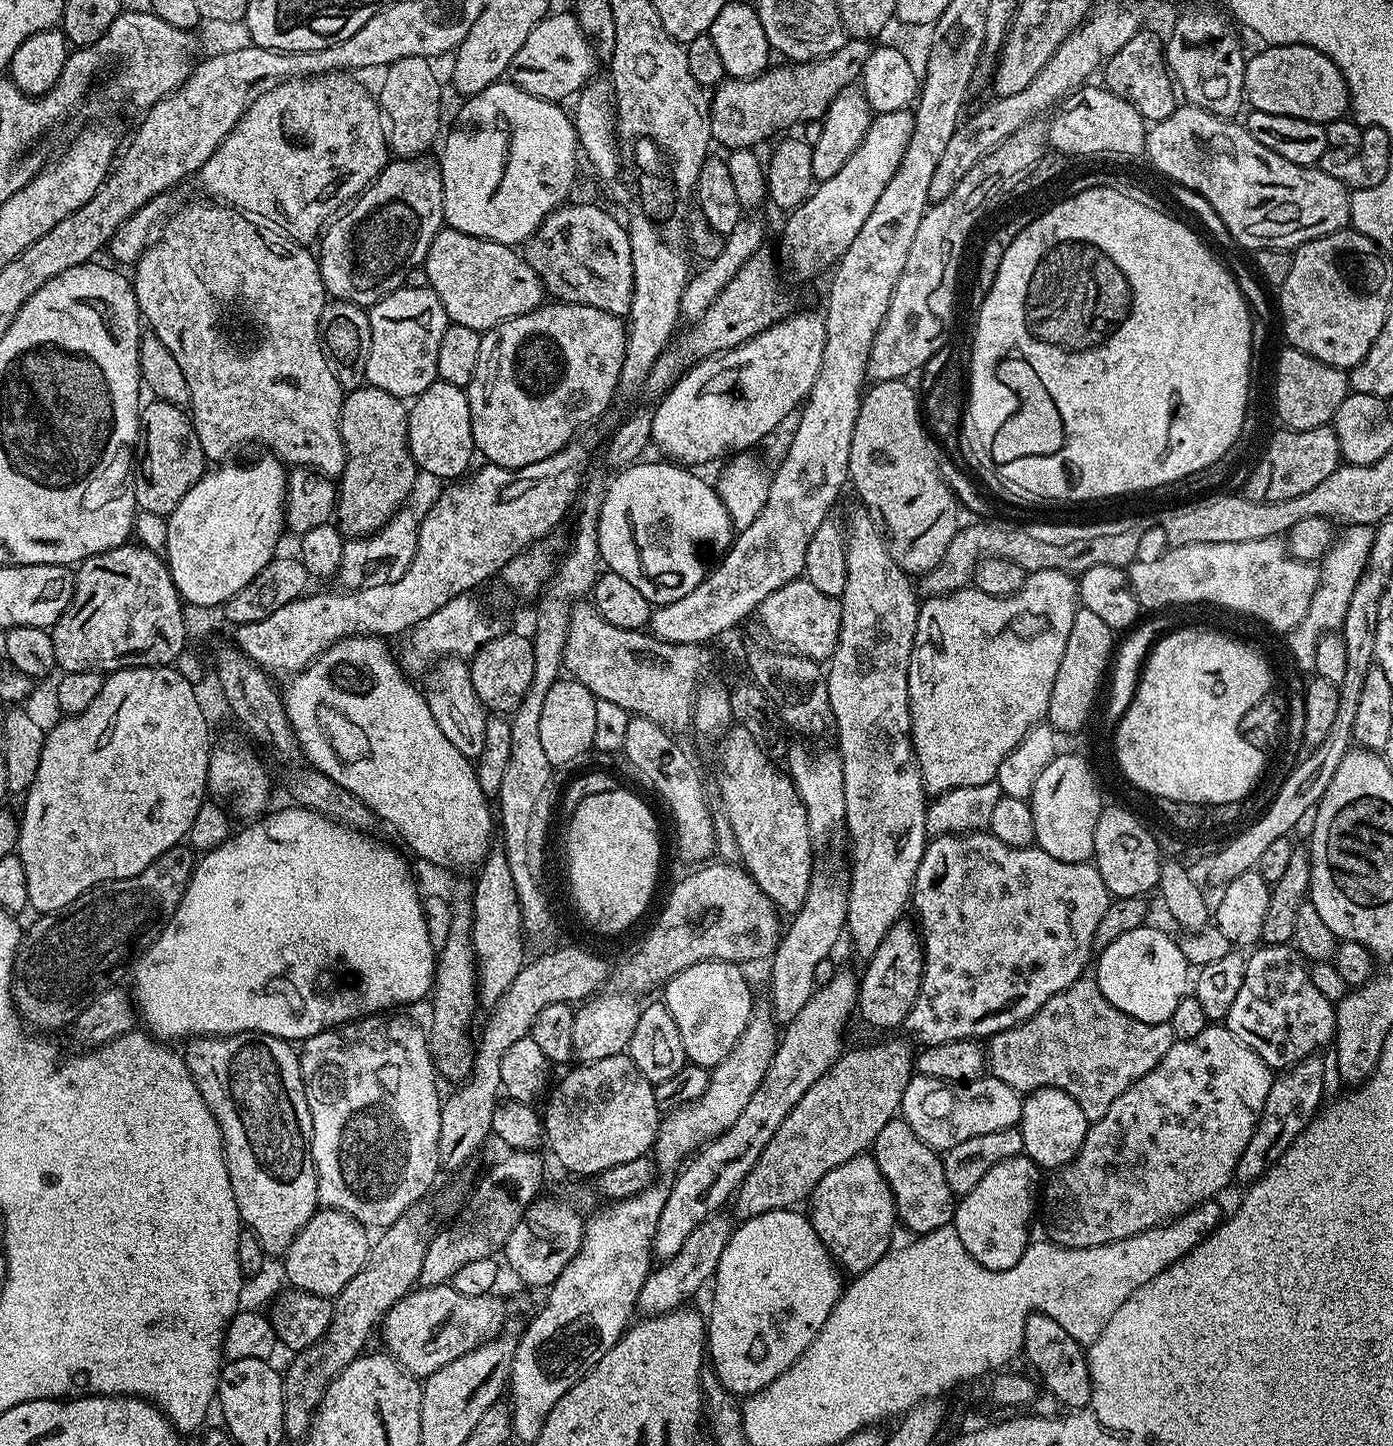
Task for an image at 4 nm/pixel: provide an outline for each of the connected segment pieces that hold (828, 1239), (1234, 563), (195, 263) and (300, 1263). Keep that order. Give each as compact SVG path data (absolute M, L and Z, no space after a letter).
M871 1154L852 1157L826 1173L811 1192L811 1202L810 1219L814 1230L845 1273L859 1274L870 1270L870 1266L893 1247L892 1227L898 1224L896 1203Z
M1276 538L1169 547L1167 551L1153 560L1133 559L1127 565L1128 583L1141 609L1168 608L1171 604L1221 604L1257 616L1262 623L1287 634L1307 615L1320 584L1317 569L1309 561L1296 559Z
M204 202L208 204L188 204L180 213L177 211L163 225L162 231L159 233L158 239L153 243L152 247L148 248L140 255L139 260L134 265L136 276L131 277L132 289L136 292L136 301L140 307L140 315L146 321L147 327L155 332L156 337L162 342L162 346L166 346L166 350L170 350L170 354L174 354L174 359L178 362L178 367L182 370L182 375L186 378L186 386L190 386L190 398L188 404L190 405L190 415L192 417L192 425L198 434L198 438L202 442L202 450L204 451L205 461L212 462L212 460L220 460L216 462L224 462L228 455L231 454L235 448L240 448L243 444L265 444L269 448L269 453L275 454L285 465L299 466L301 468L313 468L315 472L320 472L323 476L329 478L338 478L344 472L344 443L342 442L342 434L340 433L340 411L342 410L342 402L346 395L345 389L341 388L338 378L334 378L332 367L328 364L325 357L323 347L320 342L320 315L326 303L326 293L324 290L324 283L322 282L322 274L320 273L320 262L315 255L308 253L309 249L303 244L298 244L294 240L289 240L283 234L275 234L267 240L266 237L260 233L261 225L257 223L251 215L245 214L223 202Z
M321 1207L302 1226L288 1251L283 1253L284 1276L298 1292L309 1292L315 1296L334 1298L362 1270L368 1257L370 1232L363 1224L350 1218L345 1212Z

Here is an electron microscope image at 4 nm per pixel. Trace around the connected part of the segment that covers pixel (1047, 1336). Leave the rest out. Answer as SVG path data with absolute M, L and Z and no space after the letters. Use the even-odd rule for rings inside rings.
M1034 1312L1028 1316L1023 1330L1023 1353L1038 1372L1039 1381L1051 1394L1070 1410L1085 1409L1092 1398L1092 1380L1089 1377L1087 1355L1066 1330L1058 1326L1048 1315Z

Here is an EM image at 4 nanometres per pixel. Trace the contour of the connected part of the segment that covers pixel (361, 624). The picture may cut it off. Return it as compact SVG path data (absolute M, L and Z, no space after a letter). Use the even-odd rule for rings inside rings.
M577 438L562 450L550 454L550 458L542 458L542 462L534 462L530 466L499 468L497 464L485 463L484 468L477 467L459 482L449 483L445 487L448 489L429 506L428 513L419 517L420 529L414 562L410 562L406 574L402 574L398 582L386 586L339 590L340 592L320 592L317 596L305 594L282 606L282 610L274 610L274 614L270 614L270 618L262 618L262 622L239 625L235 629L235 647L273 677L291 678L315 662L331 644L336 644L347 636L393 638L399 632L407 633L418 622L430 618L434 610L442 610L446 602L471 593L476 590L472 588L486 583L491 576L493 579L506 562L510 562L510 558L548 538L563 522L564 515L567 512L569 515L589 475L588 463L591 460L591 446L583 438Z

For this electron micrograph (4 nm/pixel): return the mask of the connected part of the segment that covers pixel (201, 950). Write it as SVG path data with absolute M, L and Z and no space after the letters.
M291 806L292 808L284 808L281 812L275 810L269 811L267 814L251 821L247 826L228 837L226 842L222 842L222 846L218 846L214 850L203 853L195 861L192 869L192 877L186 886L186 894L182 898L182 902L178 902L178 910L174 910L174 914L170 918L170 922L162 930L162 934L158 934L150 947L144 949L135 961L136 969L132 972L132 984L130 983L130 991L134 997L134 1003L138 1009L139 1019L142 1021L143 1027L157 1041L163 1040L180 1040L187 1041L189 1038L199 1038L202 1036L233 1036L239 1032L261 1032L262 1034L270 1034L279 1040L287 1040L289 1042L303 1042L309 1040L314 1034L324 1032L328 1028L338 1028L342 1024L349 1023L354 1020L361 1019L365 1016L383 1013L385 1010L400 1010L403 1004L412 1004L415 1000L420 1000L429 995L432 990L432 981L436 974L436 956L429 942L429 934L426 930L424 918L424 906L422 903L421 893L416 893L416 884L412 881L412 872L408 869L408 864L395 852L392 848L383 848L380 844L375 844L371 840L371 835L365 834L363 831L350 828L347 824L339 820L331 820L322 814L318 814L309 808L301 808L299 806Z

